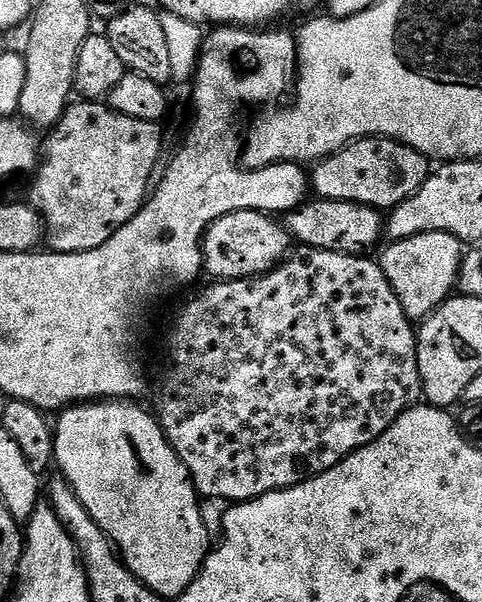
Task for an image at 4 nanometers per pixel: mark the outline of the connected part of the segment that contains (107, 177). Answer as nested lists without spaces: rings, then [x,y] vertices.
[[[79,99],[68,104],[59,124],[46,134],[47,142],[44,145],[42,142],[41,160],[33,173],[35,182],[31,185],[29,197],[30,204],[39,210],[39,216],[43,218],[45,237],[48,242],[51,240],[50,248],[54,252],[93,251],[101,247],[101,243],[109,243],[118,229],[125,227],[129,219],[139,214],[156,176],[155,164],[163,149],[163,127],[158,121],[123,115],[111,108],[110,104],[95,99]]]

